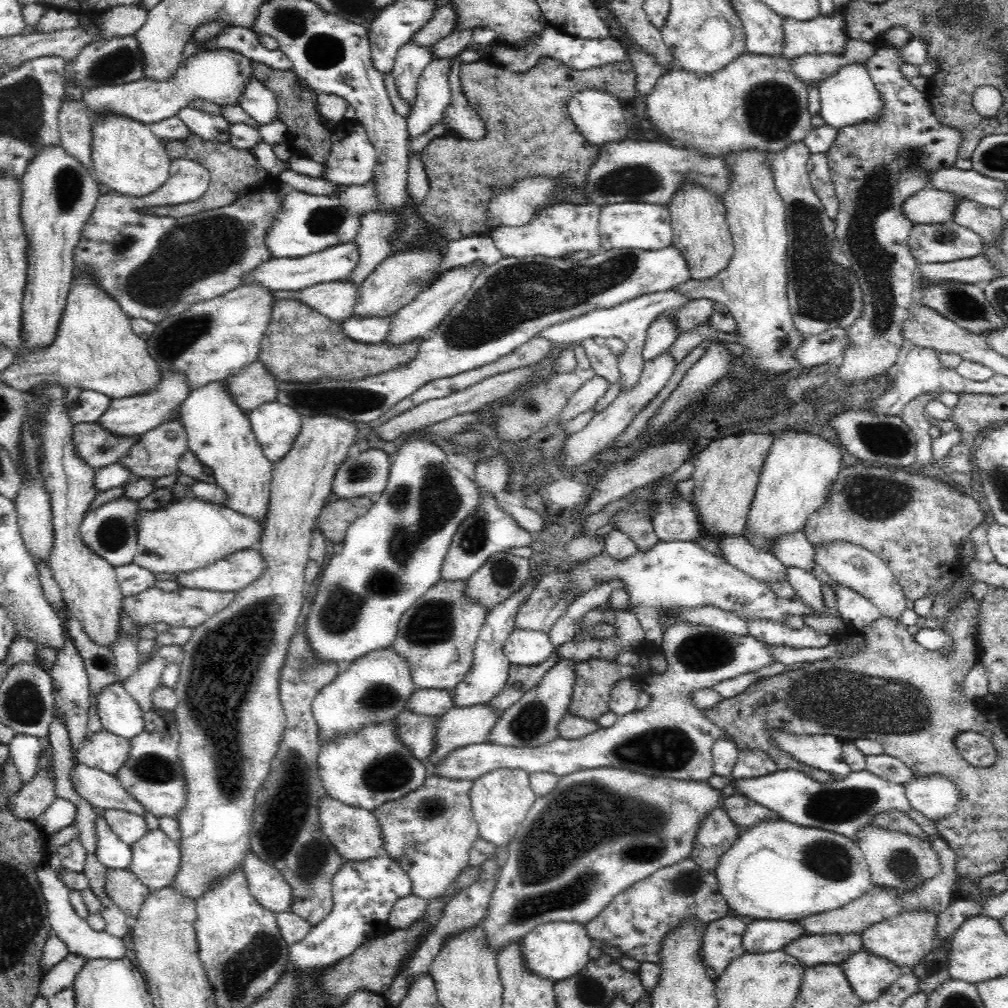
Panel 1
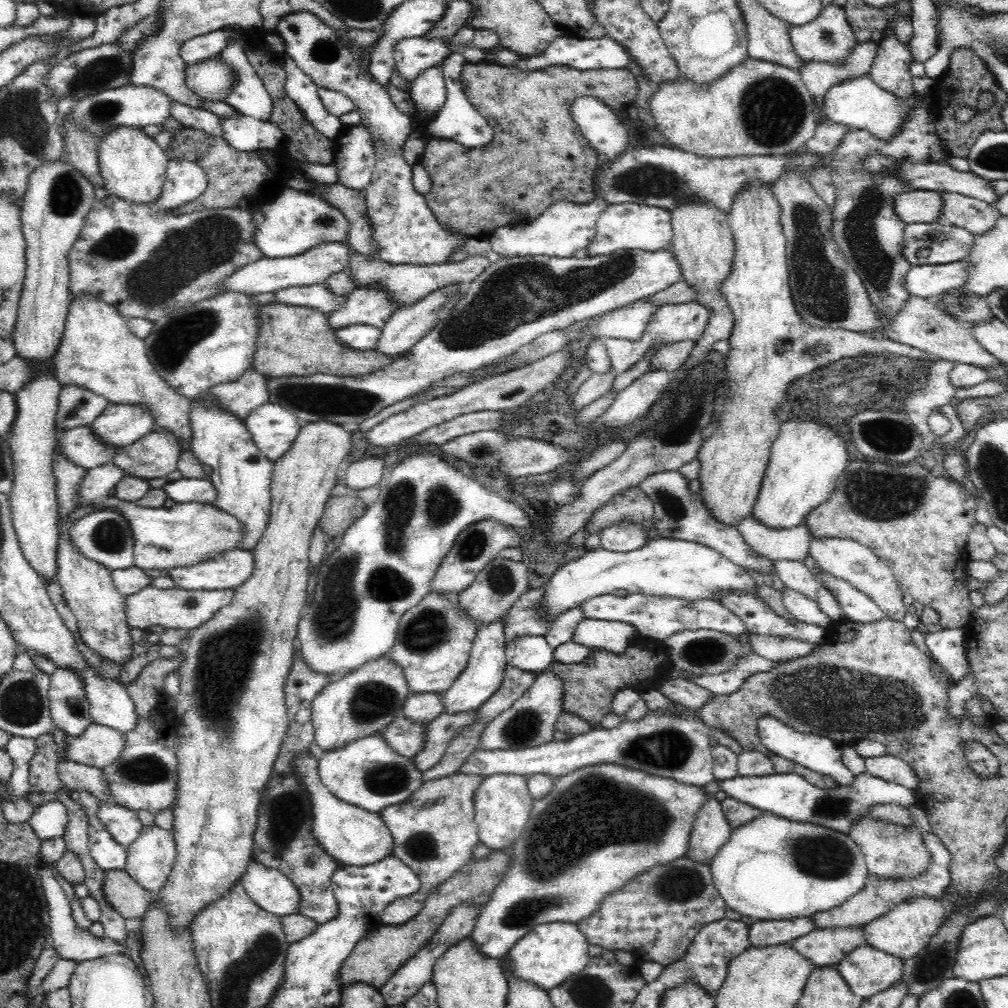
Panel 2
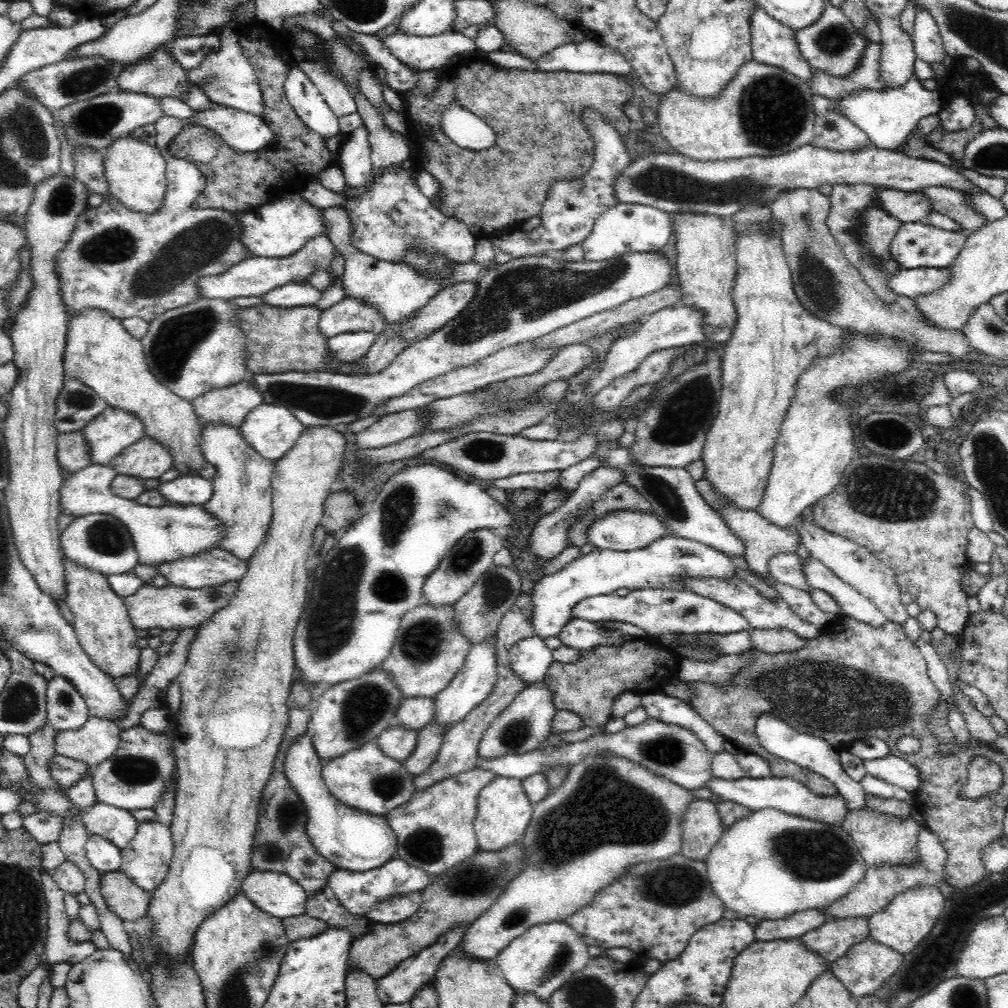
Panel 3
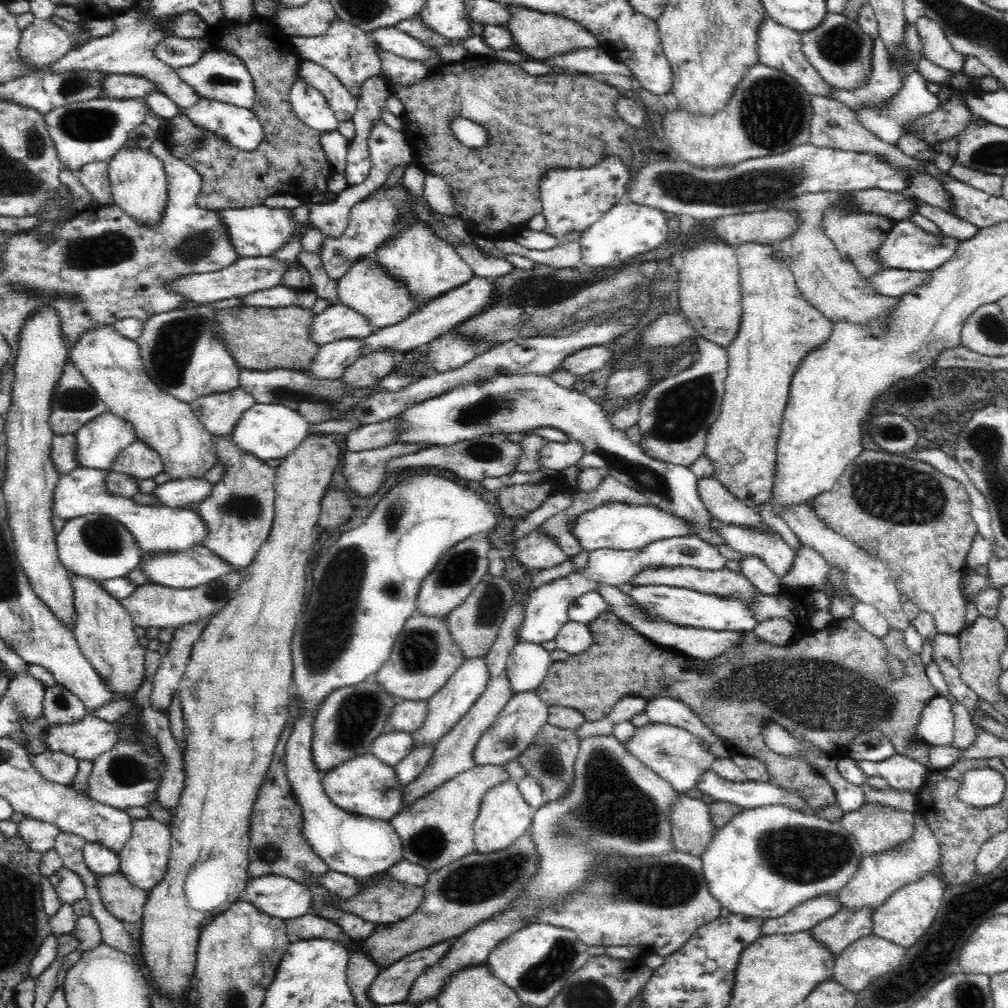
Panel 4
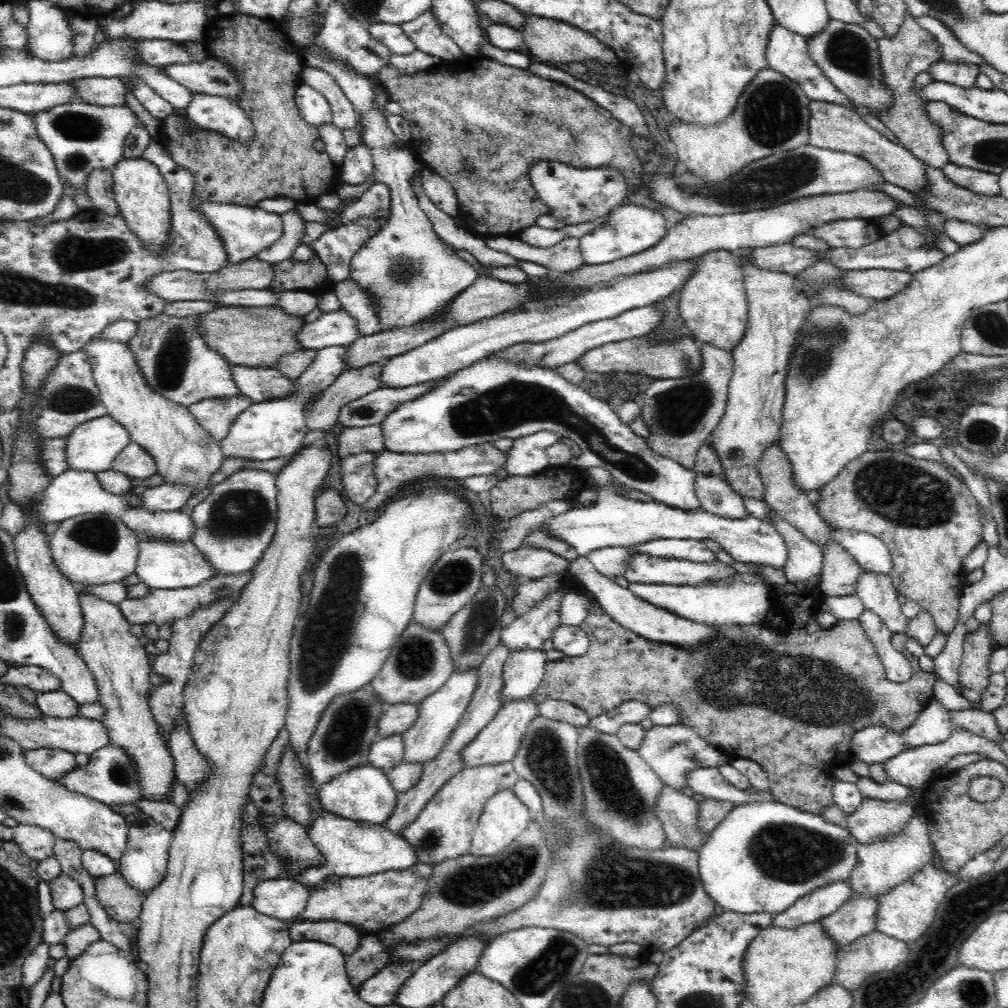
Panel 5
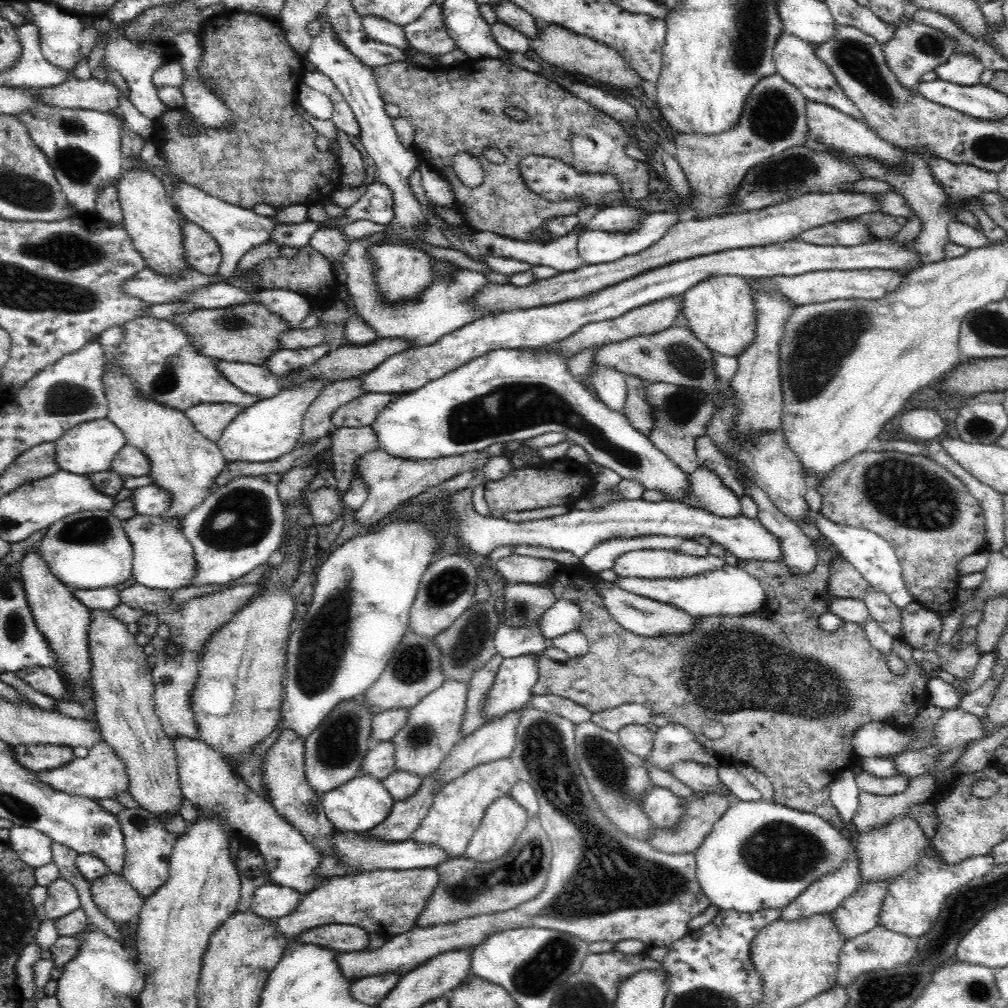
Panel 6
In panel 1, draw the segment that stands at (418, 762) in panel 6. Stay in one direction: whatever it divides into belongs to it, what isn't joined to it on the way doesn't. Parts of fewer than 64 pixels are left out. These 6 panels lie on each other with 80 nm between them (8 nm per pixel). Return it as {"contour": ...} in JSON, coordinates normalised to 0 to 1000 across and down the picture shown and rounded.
{"contour":[[[532,560],[530,563],[527,563],[526,570],[524,571],[524,575],[520,577],[520,581],[516,581],[512,587],[508,587],[504,593],[500,593],[496,599],[492,599],[492,601],[484,607],[480,619],[476,624],[474,637],[470,645],[470,661],[468,661],[468,665],[462,669],[462,673],[448,685],[450,699],[452,699],[452,701],[484,697],[488,695],[488,692],[492,692],[492,689],[496,688],[496,686],[504,679],[507,658],[500,650],[500,639],[511,623],[512,610],[516,600],[531,584],[534,575],[538,573],[537,569],[537,562],[533,562]]]}

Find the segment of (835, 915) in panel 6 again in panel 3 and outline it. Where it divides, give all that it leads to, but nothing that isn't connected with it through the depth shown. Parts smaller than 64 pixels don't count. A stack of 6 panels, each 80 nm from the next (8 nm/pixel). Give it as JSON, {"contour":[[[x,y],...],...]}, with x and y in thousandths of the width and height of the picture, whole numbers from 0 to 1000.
{"contour":[[[841,911],[819,914],[815,919],[792,930],[792,934],[823,956],[837,948],[844,938],[862,930],[861,912]]]}

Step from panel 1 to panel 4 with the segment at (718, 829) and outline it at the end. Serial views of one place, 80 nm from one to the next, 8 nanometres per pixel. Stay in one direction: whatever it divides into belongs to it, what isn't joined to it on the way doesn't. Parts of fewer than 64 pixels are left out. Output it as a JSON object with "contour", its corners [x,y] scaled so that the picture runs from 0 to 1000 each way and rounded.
{"contour":[[[682,788],[674,790],[666,806],[666,824],[671,844],[695,851],[711,823],[706,817],[702,798]]]}

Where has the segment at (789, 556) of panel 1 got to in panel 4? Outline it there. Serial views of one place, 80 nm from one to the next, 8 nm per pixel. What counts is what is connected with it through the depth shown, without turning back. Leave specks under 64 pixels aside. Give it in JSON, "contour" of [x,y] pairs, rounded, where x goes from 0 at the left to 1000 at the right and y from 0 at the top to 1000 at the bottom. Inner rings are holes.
{"contour":[[[708,473],[692,475],[691,487],[696,498],[710,516],[740,525],[762,525],[770,529],[758,518],[750,504],[747,505],[730,496],[730,493]],[[744,550],[733,558],[737,570],[756,588],[772,590],[777,585],[775,575],[751,552]]]}

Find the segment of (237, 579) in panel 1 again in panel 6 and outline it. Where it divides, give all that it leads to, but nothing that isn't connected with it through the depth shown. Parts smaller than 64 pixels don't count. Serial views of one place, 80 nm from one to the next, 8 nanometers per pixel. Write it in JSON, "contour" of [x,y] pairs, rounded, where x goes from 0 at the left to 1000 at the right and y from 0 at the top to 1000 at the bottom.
{"contour":[[[133,511],[122,518],[123,526],[132,542],[132,572],[136,578],[150,584],[169,586],[189,579],[195,568],[195,558],[188,537],[165,519],[161,513]]]}

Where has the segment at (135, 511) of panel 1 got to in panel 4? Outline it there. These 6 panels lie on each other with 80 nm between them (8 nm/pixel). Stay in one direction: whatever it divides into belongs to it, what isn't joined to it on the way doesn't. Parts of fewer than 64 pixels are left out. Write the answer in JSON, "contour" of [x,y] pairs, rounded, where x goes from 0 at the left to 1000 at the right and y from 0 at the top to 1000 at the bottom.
{"contour":[[[86,510],[70,514],[56,531],[60,558],[70,569],[104,576],[126,571],[139,560],[141,548],[129,527],[115,515],[105,510]]]}

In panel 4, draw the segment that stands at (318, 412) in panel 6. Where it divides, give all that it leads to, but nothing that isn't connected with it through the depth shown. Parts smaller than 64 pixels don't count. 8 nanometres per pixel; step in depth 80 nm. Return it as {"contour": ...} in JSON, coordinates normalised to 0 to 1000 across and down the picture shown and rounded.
{"contour":[[[369,347],[353,356],[340,370],[341,379],[352,385],[371,383],[391,364],[394,352],[388,347]]]}

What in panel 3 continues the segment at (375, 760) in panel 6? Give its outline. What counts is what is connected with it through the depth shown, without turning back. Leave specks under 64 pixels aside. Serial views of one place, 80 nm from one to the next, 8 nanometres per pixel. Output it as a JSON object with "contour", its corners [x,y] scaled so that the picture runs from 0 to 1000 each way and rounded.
{"contour":[[[390,717],[373,732],[377,744],[391,754],[404,753],[415,738],[415,724],[405,724],[396,717]]]}

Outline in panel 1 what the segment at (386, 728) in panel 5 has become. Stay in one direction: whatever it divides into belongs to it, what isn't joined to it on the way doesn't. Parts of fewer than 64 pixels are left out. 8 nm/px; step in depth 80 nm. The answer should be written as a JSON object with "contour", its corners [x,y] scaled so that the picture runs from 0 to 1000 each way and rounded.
{"contour":[[[413,683],[403,699],[409,707],[425,711],[438,711],[451,701],[448,686],[441,683]]]}

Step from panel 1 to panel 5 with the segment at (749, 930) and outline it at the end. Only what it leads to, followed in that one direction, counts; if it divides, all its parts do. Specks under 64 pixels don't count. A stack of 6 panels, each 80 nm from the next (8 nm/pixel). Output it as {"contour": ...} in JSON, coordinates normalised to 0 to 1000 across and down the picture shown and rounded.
{"contour":[[[841,872],[823,876],[793,891],[780,905],[767,909],[764,920],[787,922],[809,916],[829,906],[842,892],[841,889],[843,889]]]}

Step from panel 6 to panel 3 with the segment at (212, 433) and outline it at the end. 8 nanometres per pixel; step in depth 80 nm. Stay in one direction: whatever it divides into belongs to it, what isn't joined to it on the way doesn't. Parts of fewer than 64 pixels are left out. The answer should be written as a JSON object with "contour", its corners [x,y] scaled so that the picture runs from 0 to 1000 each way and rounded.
{"contour":[[[248,373],[222,385],[210,385],[189,398],[192,409],[200,419],[223,419],[238,423],[244,412],[261,400]]]}

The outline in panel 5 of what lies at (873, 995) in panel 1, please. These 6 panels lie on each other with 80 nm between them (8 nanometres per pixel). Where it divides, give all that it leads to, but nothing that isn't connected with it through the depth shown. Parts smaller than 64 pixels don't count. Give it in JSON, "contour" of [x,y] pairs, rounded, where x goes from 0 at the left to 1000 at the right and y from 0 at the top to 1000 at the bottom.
{"contour":[[[869,923],[854,929],[847,935],[831,940],[826,974],[834,976],[842,983],[849,982],[861,968],[875,963],[882,964],[891,958],[901,948],[901,938]]]}

